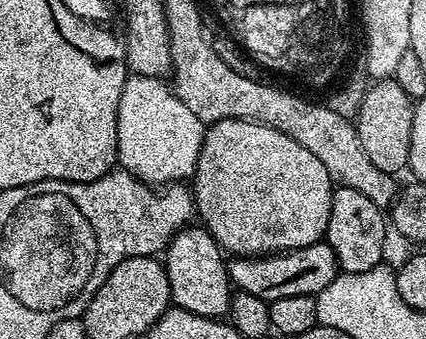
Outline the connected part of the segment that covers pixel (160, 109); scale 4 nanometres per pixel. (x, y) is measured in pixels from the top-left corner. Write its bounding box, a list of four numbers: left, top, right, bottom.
[116,73,205,187]

